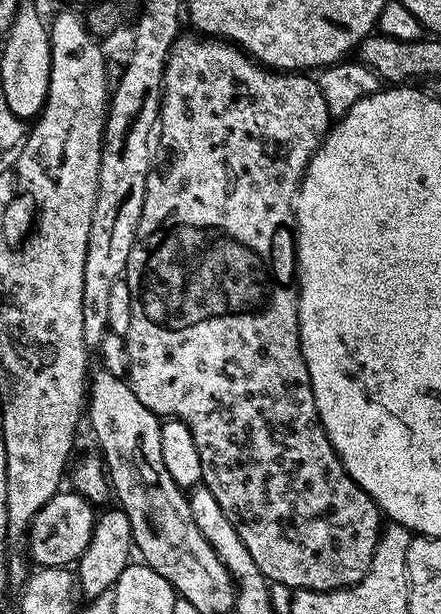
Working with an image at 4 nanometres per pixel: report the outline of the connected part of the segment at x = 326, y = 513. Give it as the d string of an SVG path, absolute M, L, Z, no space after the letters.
M191 32L181 33L179 38L174 40L174 44L168 53L166 60L166 68L164 69L164 95L160 97L160 129L158 131L159 154L158 161L155 163L153 170L148 174L146 180L146 196L144 197L144 207L142 208L142 216L140 223L136 229L136 239L134 240L134 248L130 252L130 260L126 271L126 281L130 288L130 296L132 297L132 311L130 312L130 328L126 335L128 344L128 372L126 381L132 387L134 396L138 396L138 400L142 400L142 404L146 404L146 408L150 413L157 416L171 416L180 419L186 424L186 428L190 428L190 436L194 436L194 444L198 444L198 456L202 460L202 484L206 488L210 488L210 492L214 492L214 500L218 500L222 512L226 512L226 520L230 520L230 524L234 524L234 528L238 532L238 536L242 536L242 544L246 544L246 549L250 551L250 556L254 556L254 564L258 564L258 568L268 579L269 583L280 586L292 586L293 591L297 590L343 590L345 586L353 586L358 584L366 576L366 572L370 568L370 560L374 556L374 548L380 539L380 531L382 529L382 515L380 509L376 506L376 502L357 484L351 476L344 471L344 465L340 462L340 457L334 452L334 448L330 444L330 440L326 436L324 426L320 422L318 416L318 408L314 404L314 392L310 384L310 372L306 368L306 360L302 356L302 348L300 347L300 325L298 324L298 297L297 287L294 285L296 277L296 240L294 237L294 207L296 205L296 194L300 190L300 181L304 178L306 168L310 164L310 160L314 156L314 152L324 143L324 137L330 129L330 115L326 108L326 100L322 100L322 92L320 91L319 81L315 77L309 76L304 72L281 72L266 66L261 66L255 58L244 53L239 46L219 38L211 36L201 36L199 33Z

